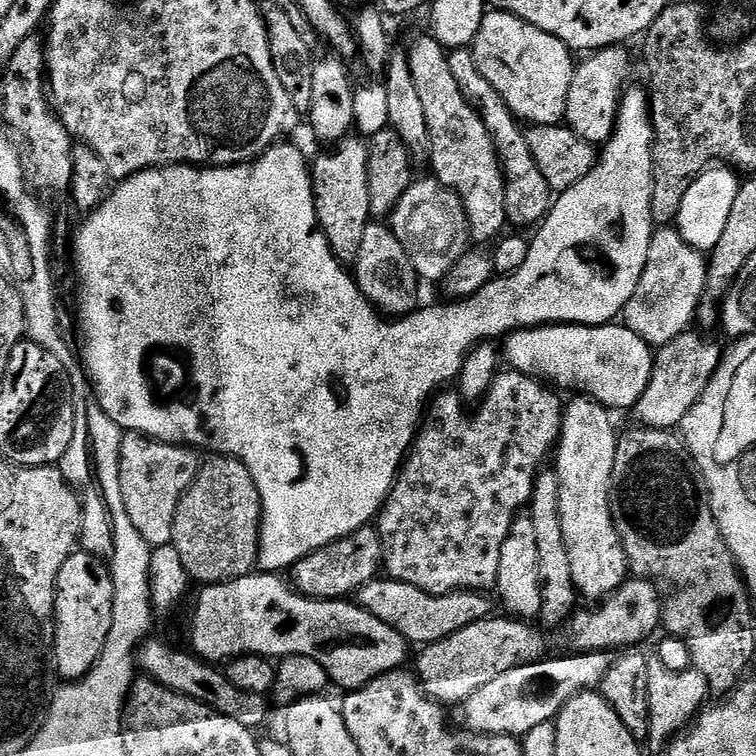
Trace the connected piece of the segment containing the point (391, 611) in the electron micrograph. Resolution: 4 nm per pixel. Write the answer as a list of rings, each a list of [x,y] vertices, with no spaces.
[[[391,578],[372,580],[360,585],[358,604],[375,618],[393,627],[398,634],[405,637],[409,645],[427,646],[470,626],[479,620],[489,619],[492,604],[480,590],[461,590],[446,594],[430,594],[418,590],[418,586],[410,586],[406,582],[398,582]]]

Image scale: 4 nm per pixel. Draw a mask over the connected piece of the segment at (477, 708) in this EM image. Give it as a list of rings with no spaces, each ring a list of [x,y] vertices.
[[[568,654],[557,660],[541,658],[530,664],[519,664],[478,686],[459,705],[459,723],[469,732],[487,732],[493,736],[523,738],[539,724],[548,724],[553,719],[553,709],[548,709],[548,699],[556,688],[584,690],[591,680],[599,681],[602,676],[600,664],[592,654]]]

